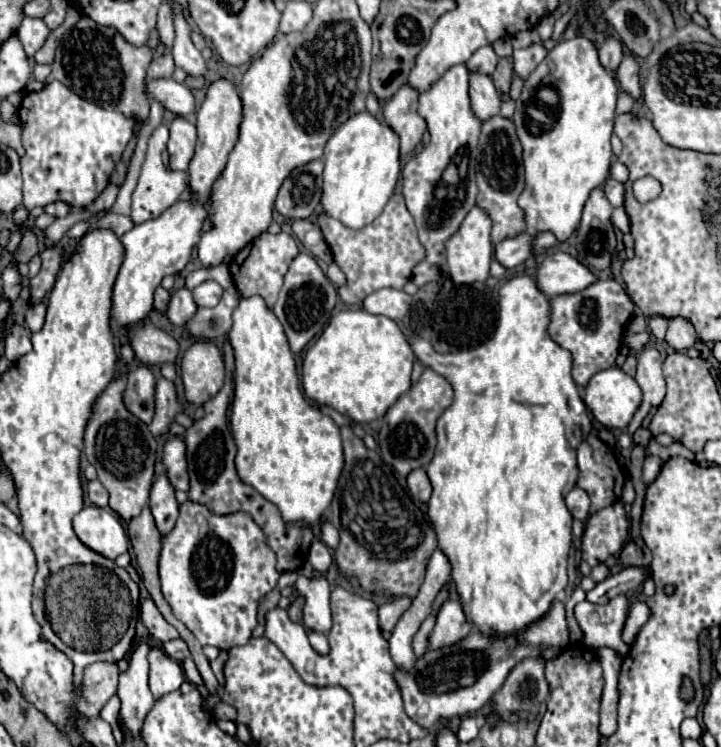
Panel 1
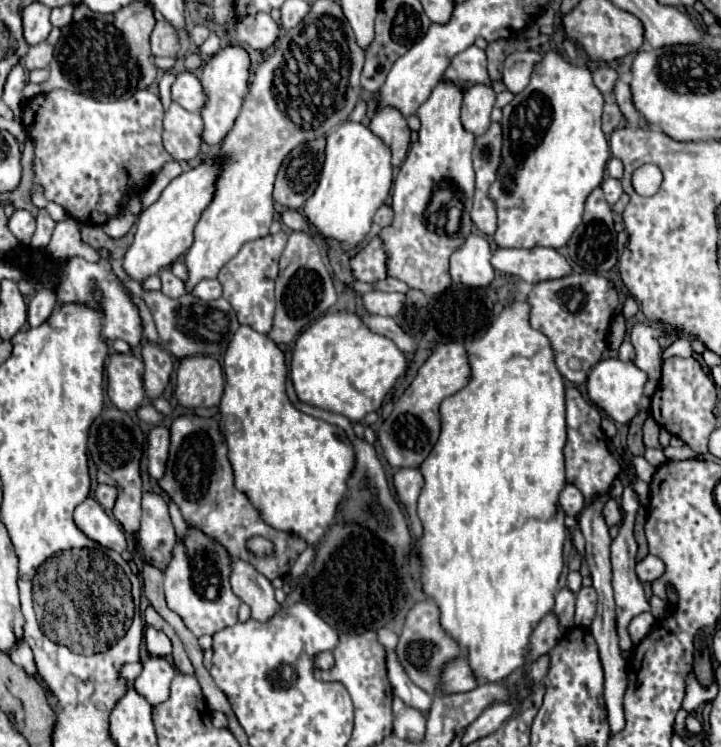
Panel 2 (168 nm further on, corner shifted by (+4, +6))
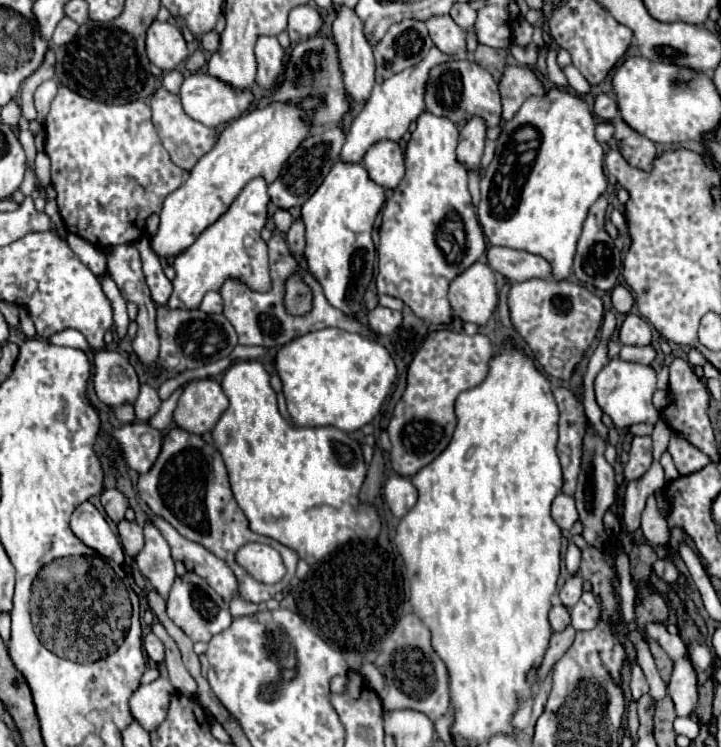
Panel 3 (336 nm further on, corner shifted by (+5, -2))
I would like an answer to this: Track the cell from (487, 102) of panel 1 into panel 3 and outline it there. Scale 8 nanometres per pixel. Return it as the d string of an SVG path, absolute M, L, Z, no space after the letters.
M471 117L459 133L459 145L457 145L457 159L467 165L467 169L475 167L483 155L485 147L485 133L487 125L481 117Z

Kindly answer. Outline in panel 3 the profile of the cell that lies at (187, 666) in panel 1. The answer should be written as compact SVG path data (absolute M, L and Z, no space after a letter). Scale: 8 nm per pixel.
M153 623L151 631L161 639L161 643L165 645L165 667L167 667L167 675L171 685L177 689L177 693L181 695L197 695L197 683L195 679L189 675L189 671L185 669L183 661L181 661L181 653L175 645L175 641L169 637L169 633L165 631L165 627L161 623Z

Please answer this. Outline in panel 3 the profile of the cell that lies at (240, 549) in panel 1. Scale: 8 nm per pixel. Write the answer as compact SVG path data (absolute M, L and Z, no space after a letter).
M187 571L183 577L175 579L175 585L167 597L167 615L195 643L209 641L213 635L225 631L233 621L223 597L215 589L211 589L211 585L207 585L205 579L201 579L195 571Z

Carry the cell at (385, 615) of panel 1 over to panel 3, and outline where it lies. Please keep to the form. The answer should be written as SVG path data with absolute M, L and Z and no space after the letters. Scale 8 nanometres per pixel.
M393 475L387 479L387 483L383 487L383 497L385 497L385 503L389 505L391 513L395 517L403 517L415 505L417 489L411 483L411 479L401 477L401 475Z

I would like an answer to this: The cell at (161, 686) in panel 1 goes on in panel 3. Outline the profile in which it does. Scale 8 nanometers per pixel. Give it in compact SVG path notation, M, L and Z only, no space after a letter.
M159 675L149 685L141 685L129 699L133 719L137 719L147 731L153 731L165 719L173 693L175 689L165 675Z

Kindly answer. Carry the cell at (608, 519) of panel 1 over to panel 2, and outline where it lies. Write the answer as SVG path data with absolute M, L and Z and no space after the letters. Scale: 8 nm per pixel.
M610 499L606 505L604 505L604 517L606 517L606 523L608 525L614 525L614 523L620 523L622 521L622 513L620 513L620 507L614 499Z

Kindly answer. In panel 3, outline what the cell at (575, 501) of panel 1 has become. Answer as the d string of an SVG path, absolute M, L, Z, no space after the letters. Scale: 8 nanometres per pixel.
M559 493L551 505L551 517L555 519L555 523L561 529L571 529L575 525L575 521L579 519L575 499L565 493Z

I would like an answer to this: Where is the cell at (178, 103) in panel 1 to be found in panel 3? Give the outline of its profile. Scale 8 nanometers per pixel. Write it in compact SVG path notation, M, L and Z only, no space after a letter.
M207 73L189 75L183 81L179 95L185 113L207 127L217 127L225 121L235 119L255 99L249 91L235 95L231 87L219 83L219 79L211 79Z

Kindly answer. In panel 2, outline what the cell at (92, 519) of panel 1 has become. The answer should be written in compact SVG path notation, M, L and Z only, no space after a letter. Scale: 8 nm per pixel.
M88 497L82 501L74 511L74 523L82 533L86 533L90 539L98 541L102 547L114 549L122 553L126 549L126 535L122 527L104 513L102 505Z

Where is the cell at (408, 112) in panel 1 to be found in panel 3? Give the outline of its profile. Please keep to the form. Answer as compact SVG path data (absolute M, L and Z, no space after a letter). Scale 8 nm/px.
M377 141L363 157L369 177L385 189L395 189L405 175L403 151L397 141Z

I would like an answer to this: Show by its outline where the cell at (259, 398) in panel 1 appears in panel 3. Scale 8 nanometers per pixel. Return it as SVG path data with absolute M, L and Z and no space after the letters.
M235 361L225 373L223 373L223 381L221 381L221 387L229 399L229 407L227 411L221 415L221 419L217 421L217 425L213 427L213 441L215 441L215 447L221 451L223 455L223 461L225 461L225 467L229 471L229 481L231 481L231 491L237 499L237 505L243 509L243 513L247 515L249 519L249 527L259 533L259 535L265 535L265 537L271 537L287 547L291 547L293 551L297 551L297 555L307 561L309 565L317 563L319 559L323 559L325 555L329 555L335 547L351 541L351 539L373 539L379 535L379 529L381 529L381 523L379 523L379 517L377 517L377 511L369 505L363 505L363 513L357 511L359 507L359 489L363 485L363 479L365 479L365 473L367 473L367 467L365 467L365 461L363 461L363 455L361 455L361 447L359 443L345 431L337 429L337 427L295 427L291 425L289 421L285 421L281 417L281 413L277 411L277 395L269 383L269 373L267 369L263 367L263 363L259 361Z

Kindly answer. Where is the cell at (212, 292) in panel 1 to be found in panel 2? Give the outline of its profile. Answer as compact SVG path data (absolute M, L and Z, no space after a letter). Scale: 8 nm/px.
M204 279L200 281L194 291L192 291L194 297L202 299L202 301L212 301L212 299L220 299L222 297L222 287L216 279Z

